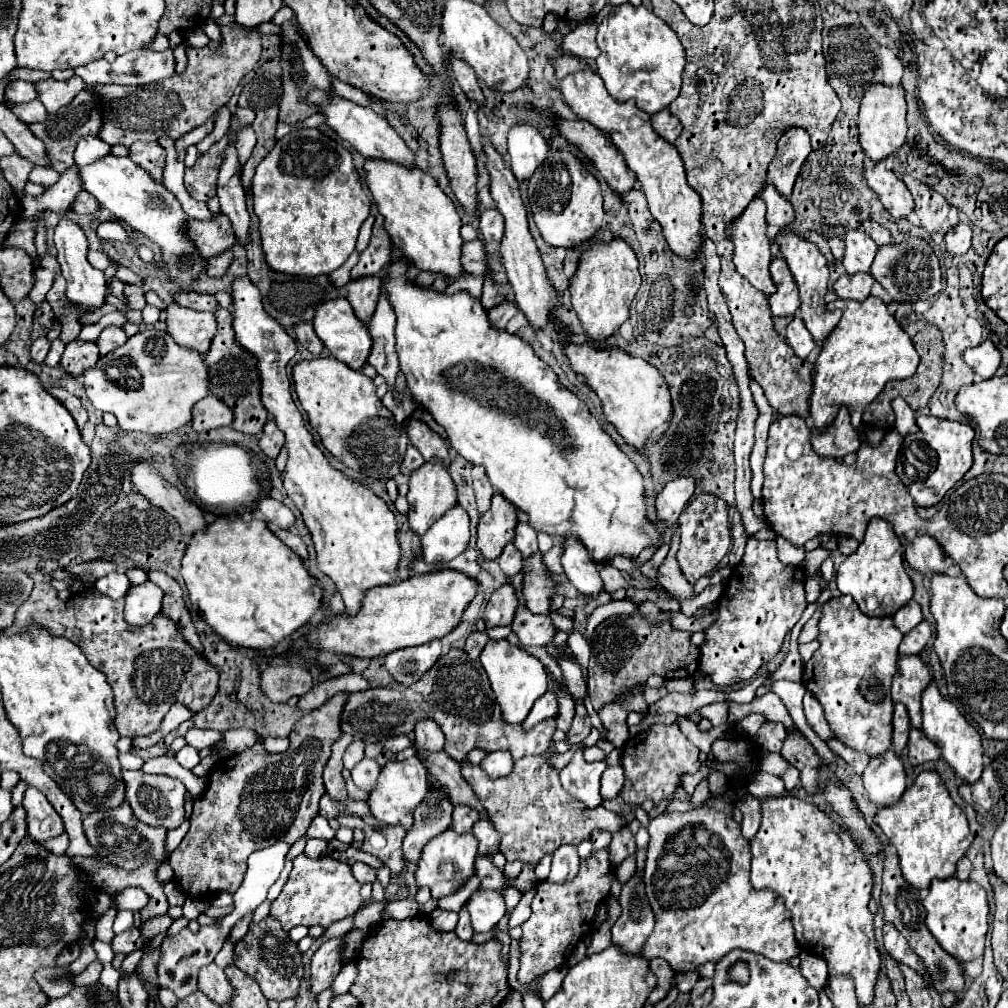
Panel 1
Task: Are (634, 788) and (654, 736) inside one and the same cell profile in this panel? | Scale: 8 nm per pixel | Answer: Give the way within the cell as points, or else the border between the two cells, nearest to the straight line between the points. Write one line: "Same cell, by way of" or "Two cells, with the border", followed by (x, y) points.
Same cell, by way of (649, 775)

